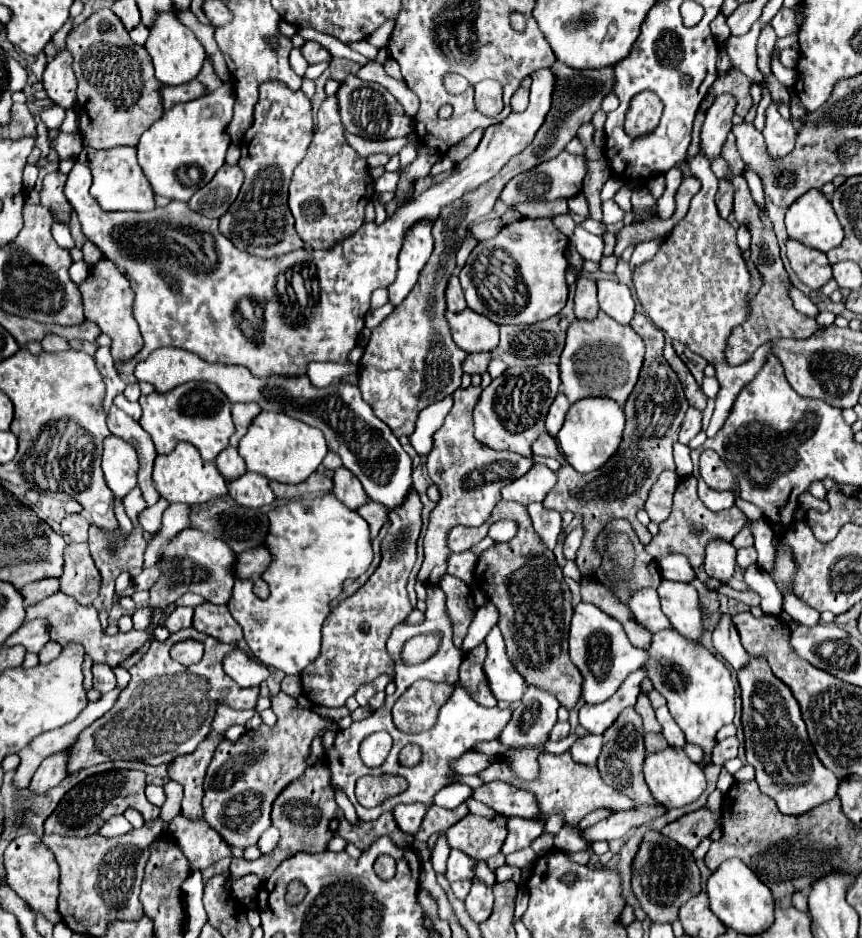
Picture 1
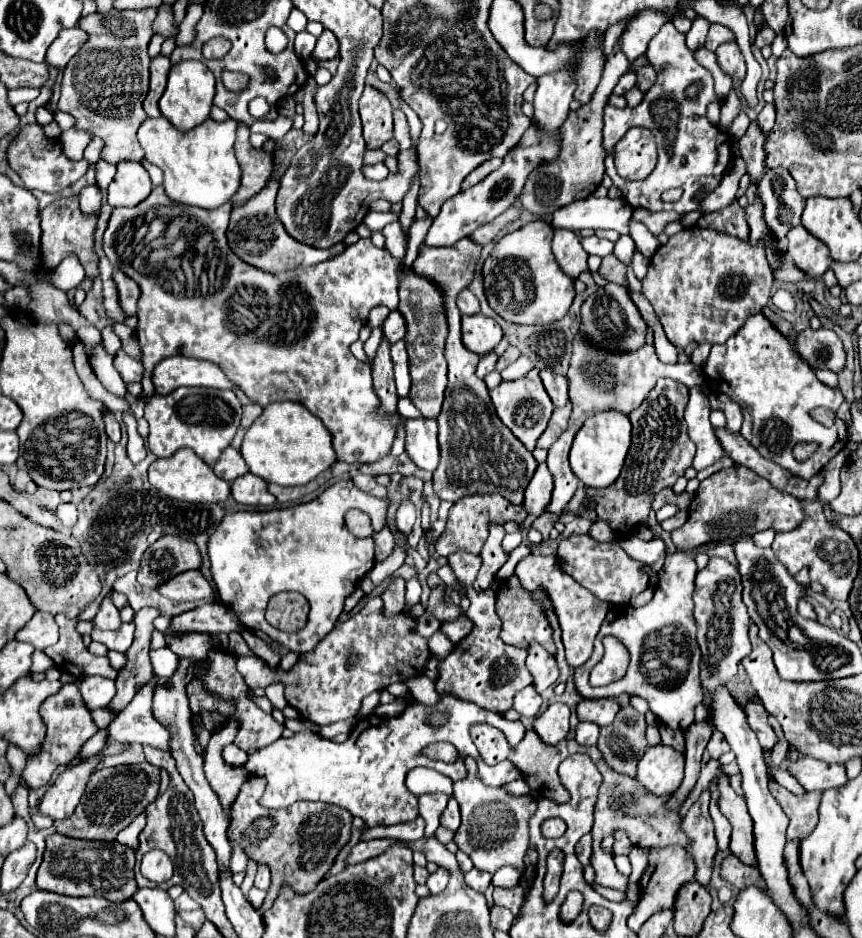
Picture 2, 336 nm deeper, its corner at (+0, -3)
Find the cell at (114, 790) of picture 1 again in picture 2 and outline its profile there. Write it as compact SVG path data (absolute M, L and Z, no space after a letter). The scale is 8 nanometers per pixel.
M149 763L123 765L95 771L85 787L85 793L69 819L55 821L55 831L73 839L113 841L159 793L159 767Z

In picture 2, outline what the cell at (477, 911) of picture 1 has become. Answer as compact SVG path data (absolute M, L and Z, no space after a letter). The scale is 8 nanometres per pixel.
M473 867L473 869L465 875L465 883L467 883L473 891L485 893L485 889L487 889L487 887L489 887L489 883L491 883L491 875Z

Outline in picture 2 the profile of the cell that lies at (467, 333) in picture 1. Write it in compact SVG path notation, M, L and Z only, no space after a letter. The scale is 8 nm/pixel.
M477 313L471 317L461 317L461 335L463 335L463 345L469 351L477 355L487 355L499 345L503 331L497 321Z

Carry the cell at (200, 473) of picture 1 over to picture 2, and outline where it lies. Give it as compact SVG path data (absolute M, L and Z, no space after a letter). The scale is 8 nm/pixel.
M179 449L175 455L167 459L157 459L155 463L151 463L149 483L161 493L165 493L167 497L177 499L177 501L203 501L203 503L215 501L219 503L219 501L225 501L231 493L229 483L217 477L213 469L207 463L203 463L191 449Z

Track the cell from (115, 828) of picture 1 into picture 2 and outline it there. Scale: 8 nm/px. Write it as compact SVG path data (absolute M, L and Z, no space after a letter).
M145 811L143 813L139 813L139 817L137 819L133 819L133 823L129 825L129 827L125 827L123 831L119 831L119 835L117 835L117 841L119 843L123 843L123 845L127 845L127 847L137 847L137 835L143 831L143 827L145 827Z

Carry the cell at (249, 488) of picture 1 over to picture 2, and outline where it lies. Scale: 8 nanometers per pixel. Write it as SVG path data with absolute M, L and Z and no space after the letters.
M253 473L237 477L231 483L231 495L237 503L249 507L271 507L275 503L275 497L267 491L267 483Z

